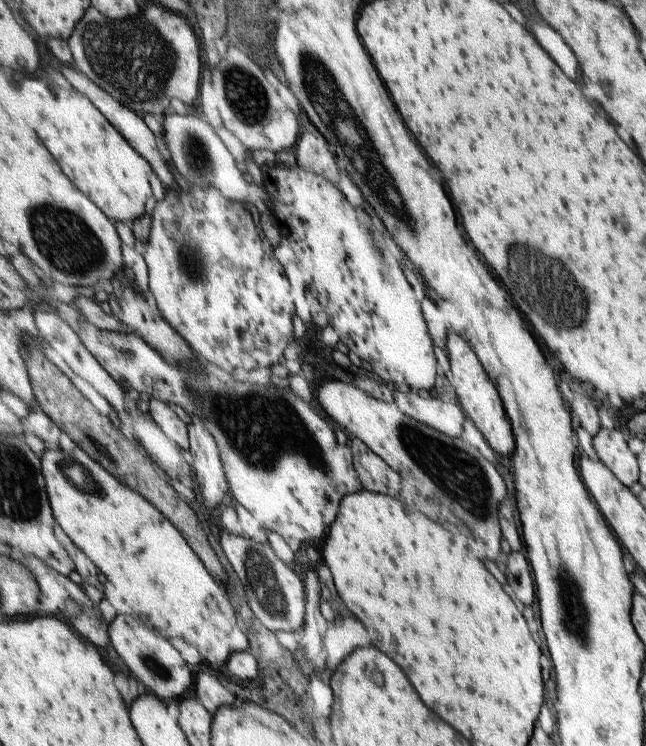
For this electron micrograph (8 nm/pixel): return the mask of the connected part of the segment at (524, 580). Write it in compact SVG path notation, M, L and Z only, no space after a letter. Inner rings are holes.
M520 551L510 553L508 564L506 564L506 578L508 578L508 584L512 586L512 590L516 592L516 596L526 606L530 606L534 602L534 596L536 596L534 580L532 580L528 560Z

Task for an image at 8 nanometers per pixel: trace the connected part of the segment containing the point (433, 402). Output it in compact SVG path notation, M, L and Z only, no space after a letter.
M404 388L393 391L392 398L392 404L410 420L416 420L452 438L460 437L464 424L464 412L460 406L438 398L422 398L416 390Z

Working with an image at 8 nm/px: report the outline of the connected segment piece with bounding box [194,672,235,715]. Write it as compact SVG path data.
M197 673L194 692L204 708L213 715L219 706L232 704L235 698L234 694L220 683L218 677L210 673Z

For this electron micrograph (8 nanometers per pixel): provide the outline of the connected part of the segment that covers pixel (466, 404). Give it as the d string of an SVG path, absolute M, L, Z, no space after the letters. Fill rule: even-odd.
M454 332L447 334L445 352L450 362L451 378L449 382L454 386L460 406L463 406L464 410L468 411L469 417L474 421L476 428L482 432L486 442L488 442L491 448L494 448L497 454L500 456L512 454L516 444L514 444L514 436L512 436L508 415L504 410L498 389L490 380L476 353L468 342Z

